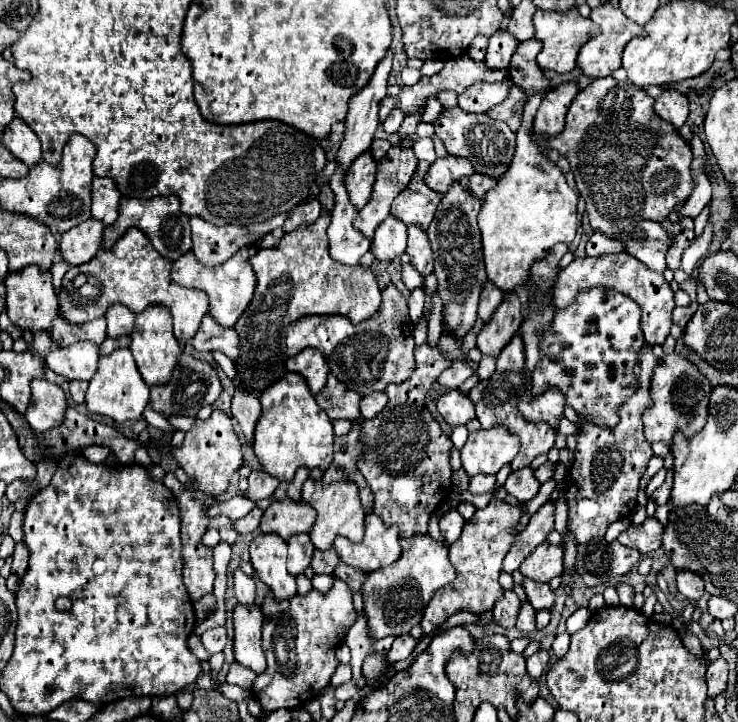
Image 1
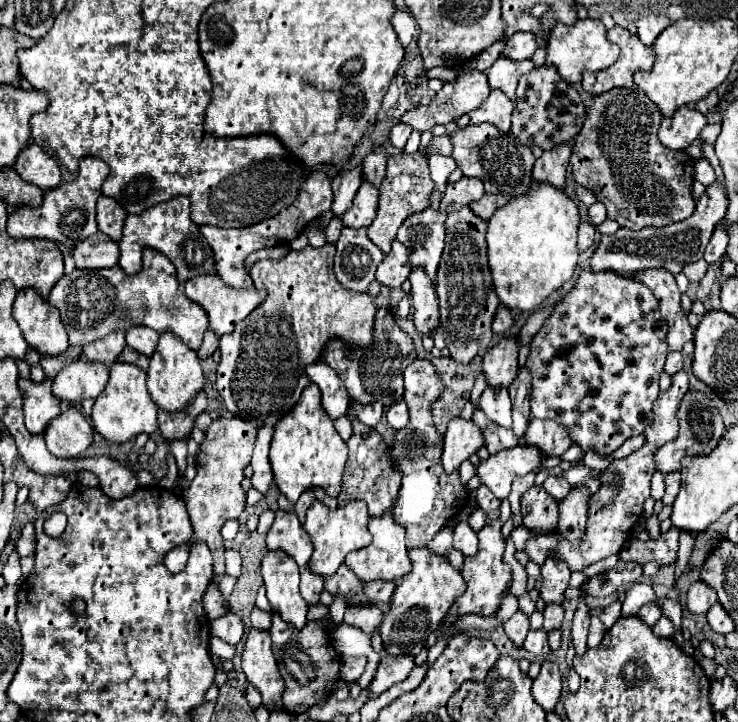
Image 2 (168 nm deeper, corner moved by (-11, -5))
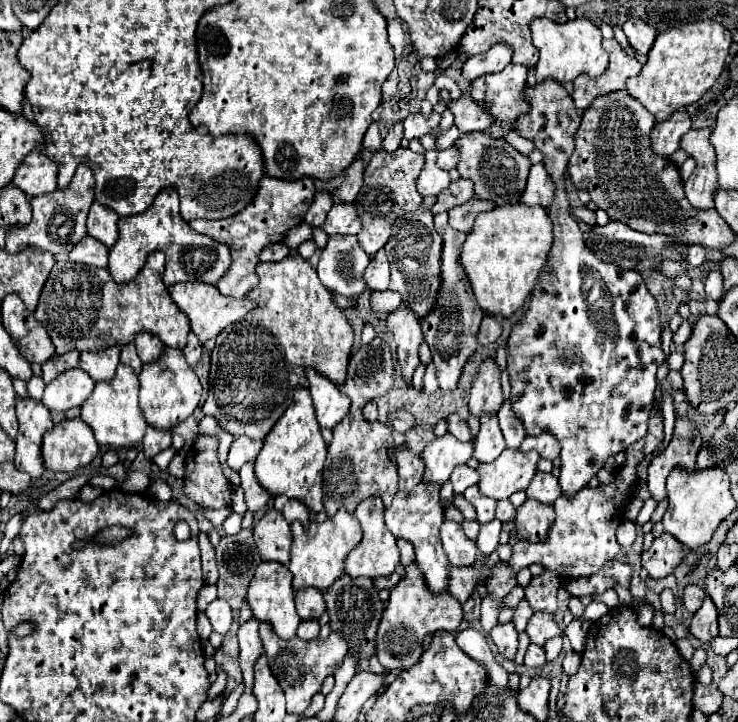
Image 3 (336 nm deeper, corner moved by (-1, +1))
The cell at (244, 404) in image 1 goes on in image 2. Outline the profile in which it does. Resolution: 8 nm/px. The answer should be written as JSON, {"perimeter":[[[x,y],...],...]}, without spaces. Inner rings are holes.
{"perimeter":[[[258,428],[256,446],[254,446],[252,462],[250,462],[254,468],[252,486],[256,490],[260,490],[262,494],[266,494],[266,490],[272,482],[272,466],[268,460],[268,448],[270,448],[270,440],[272,440],[272,432],[274,432],[274,428]]]}

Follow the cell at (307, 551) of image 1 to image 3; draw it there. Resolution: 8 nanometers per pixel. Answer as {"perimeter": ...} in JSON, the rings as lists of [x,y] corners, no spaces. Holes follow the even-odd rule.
{"perimeter":[[[304,588],[296,592],[296,612],[300,620],[318,620],[324,614],[324,598],[320,590]]]}

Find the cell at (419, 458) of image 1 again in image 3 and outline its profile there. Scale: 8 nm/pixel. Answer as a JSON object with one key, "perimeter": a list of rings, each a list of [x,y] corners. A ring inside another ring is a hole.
{"perimeter":[[[396,448],[396,464],[398,464],[398,474],[400,474],[400,488],[394,496],[394,502],[390,508],[386,508],[384,520],[388,530],[396,538],[404,538],[414,544],[416,552],[416,564],[424,574],[426,586],[430,588],[432,594],[444,594],[448,592],[448,578],[450,578],[450,562],[442,550],[440,542],[440,524],[444,522],[442,506],[440,506],[440,488],[430,486],[422,480],[424,474],[424,462],[420,456],[412,454],[408,448]]]}

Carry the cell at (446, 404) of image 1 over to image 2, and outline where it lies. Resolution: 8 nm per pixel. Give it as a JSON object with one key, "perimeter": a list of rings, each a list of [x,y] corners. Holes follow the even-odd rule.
{"perimeter":[[[462,416],[454,418],[444,434],[444,452],[442,452],[444,470],[446,472],[456,470],[482,444],[484,444],[484,436],[480,436],[480,428],[476,428],[472,420],[466,420]]]}

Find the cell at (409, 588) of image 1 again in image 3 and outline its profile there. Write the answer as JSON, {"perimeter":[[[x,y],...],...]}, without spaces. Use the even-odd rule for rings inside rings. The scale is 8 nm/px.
{"perimeter":[[[412,562],[406,566],[406,576],[390,590],[390,600],[386,604],[386,610],[384,610],[380,626],[378,626],[376,656],[378,656],[380,664],[390,672],[408,670],[410,666],[414,666],[420,660],[420,656],[424,652],[422,644],[428,634],[434,634],[438,630],[456,632],[460,622],[462,622],[460,602],[452,594],[440,594],[440,596],[430,594],[428,586],[422,578],[422,572]]]}

